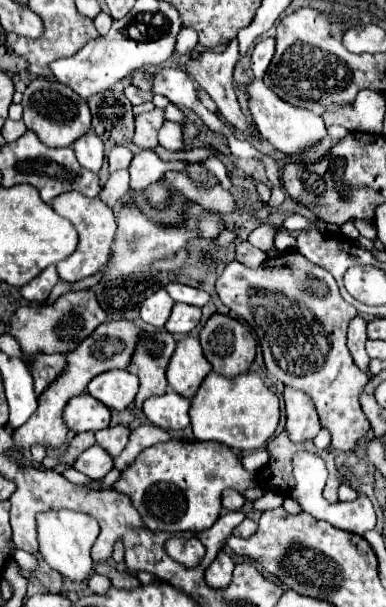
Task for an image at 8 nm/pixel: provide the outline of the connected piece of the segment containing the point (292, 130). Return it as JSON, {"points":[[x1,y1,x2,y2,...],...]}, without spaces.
{"points":[[254,78,246,86,246,94,248,94,248,108,250,108,250,114,252,114,252,120,258,126,258,132,278,152,282,152,286,156,302,156,326,136,324,120,318,114,314,114,314,112,310,112,306,108,298,108,298,106,292,106,292,104,284,102,270,88,266,88,262,80]]}

